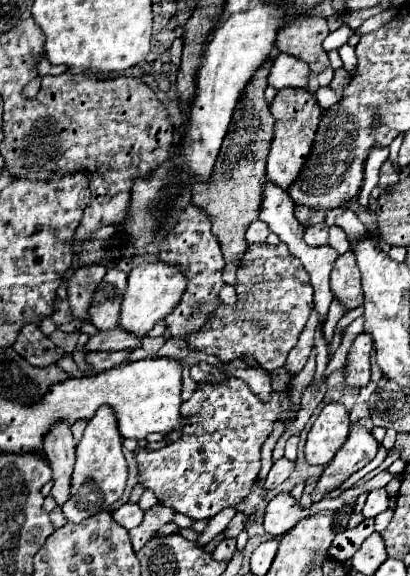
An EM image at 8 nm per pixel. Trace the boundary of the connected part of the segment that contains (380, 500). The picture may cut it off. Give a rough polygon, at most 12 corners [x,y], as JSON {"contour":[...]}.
{"contour":[[385,488],[371,490],[363,506],[363,516],[373,518],[387,510]]}

